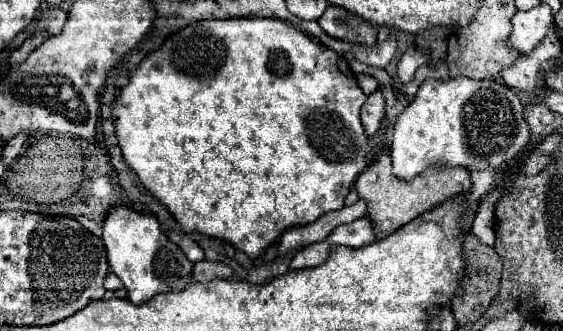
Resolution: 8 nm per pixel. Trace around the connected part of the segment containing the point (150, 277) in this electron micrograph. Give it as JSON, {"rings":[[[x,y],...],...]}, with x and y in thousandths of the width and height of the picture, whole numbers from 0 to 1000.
{"rings":[[[220,619],[202,625],[185,656],[185,710],[192,795],[199,825],[206,825],[238,921],[249,921],[291,879],[320,879],[337,855],[341,795],[330,770],[288,704],[284,674],[274,650],[252,650]]]}

